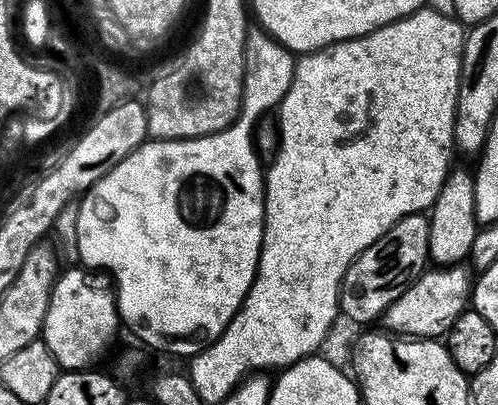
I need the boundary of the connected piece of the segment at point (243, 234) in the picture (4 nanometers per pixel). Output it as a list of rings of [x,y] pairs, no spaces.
[[[258,26],[248,27],[245,46],[243,47],[245,62],[243,63],[243,105],[234,124],[225,130],[214,132],[212,136],[196,136],[193,140],[157,140],[148,139],[140,148],[133,150],[124,160],[117,162],[109,174],[105,174],[91,188],[83,193],[79,201],[77,214],[77,246],[78,259],[88,269],[102,270],[109,274],[117,293],[118,313],[124,325],[131,327],[151,348],[160,348],[163,352],[176,352],[179,356],[190,358],[202,348],[210,344],[222,334],[225,326],[235,317],[237,309],[243,305],[249,286],[255,277],[255,269],[259,266],[259,252],[263,248],[263,201],[265,199],[265,172],[259,164],[261,157],[256,151],[254,130],[260,119],[266,117],[281,101],[293,82],[296,53],[291,52],[281,42],[277,42]]]

